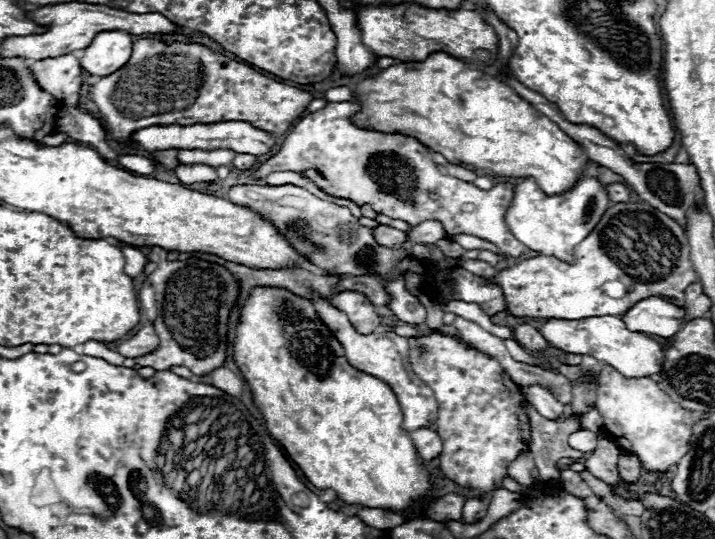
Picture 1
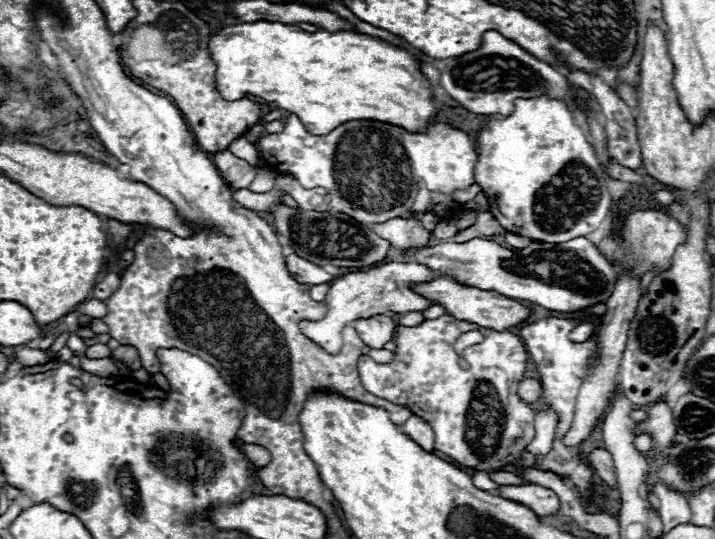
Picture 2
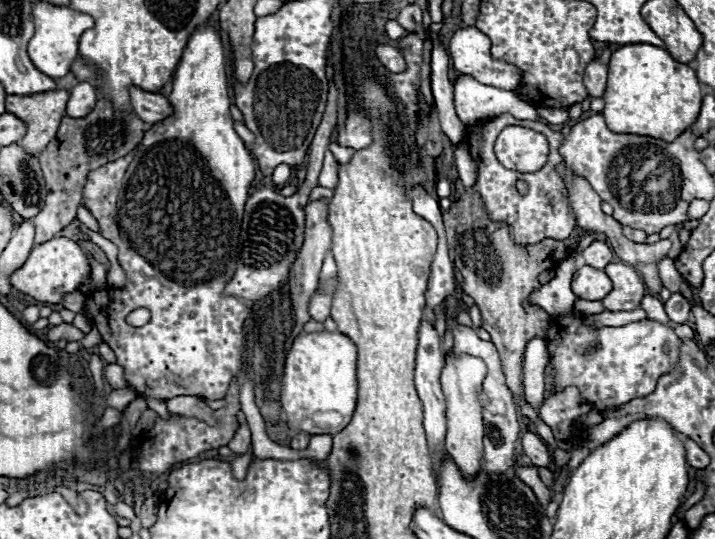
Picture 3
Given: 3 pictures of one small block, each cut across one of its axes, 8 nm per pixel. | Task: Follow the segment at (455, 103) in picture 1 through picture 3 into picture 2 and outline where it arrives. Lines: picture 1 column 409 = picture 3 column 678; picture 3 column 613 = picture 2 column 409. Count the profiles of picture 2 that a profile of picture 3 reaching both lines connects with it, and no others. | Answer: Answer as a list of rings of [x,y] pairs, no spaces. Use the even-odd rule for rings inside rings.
[[[268,20],[238,22],[218,28],[218,32],[208,38],[208,52],[216,64],[216,90],[224,100],[262,98],[270,106],[294,112],[306,130],[318,136],[350,120],[378,120],[406,130],[422,130],[442,108],[436,106],[432,86],[418,70],[414,54],[358,32],[306,32],[294,24]]]

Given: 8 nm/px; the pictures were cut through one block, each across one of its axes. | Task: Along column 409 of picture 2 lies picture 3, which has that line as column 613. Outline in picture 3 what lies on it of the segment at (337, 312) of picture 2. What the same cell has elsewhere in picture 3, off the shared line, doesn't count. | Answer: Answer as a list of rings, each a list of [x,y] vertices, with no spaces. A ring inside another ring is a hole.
[[[610,262],[604,272],[612,280],[614,288],[612,292],[602,300],[604,308],[610,312],[620,310],[636,310],[640,306],[640,300],[646,294],[646,286],[642,282],[642,276],[622,262]]]

